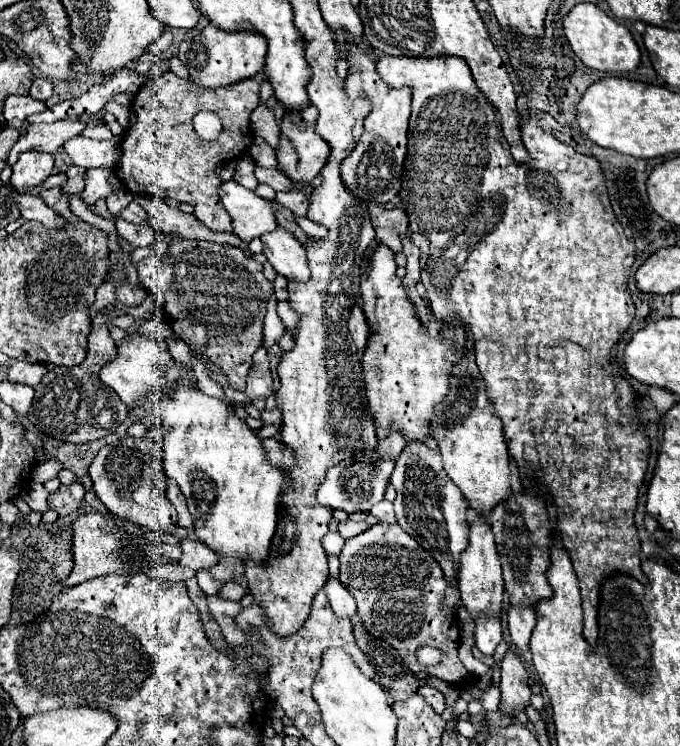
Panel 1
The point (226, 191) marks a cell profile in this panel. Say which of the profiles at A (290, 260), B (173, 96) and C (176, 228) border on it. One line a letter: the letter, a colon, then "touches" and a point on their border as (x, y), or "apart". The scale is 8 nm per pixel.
A: touches (268, 232)
B: touches (223, 207)
C: touches (237, 235)

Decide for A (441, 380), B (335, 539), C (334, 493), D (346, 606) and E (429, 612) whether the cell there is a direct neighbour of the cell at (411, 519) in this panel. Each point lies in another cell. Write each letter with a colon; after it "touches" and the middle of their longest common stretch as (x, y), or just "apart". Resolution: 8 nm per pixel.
A: touches (416, 440)
B: apart
C: touches (392, 471)
D: apart
E: touches (424, 549)

